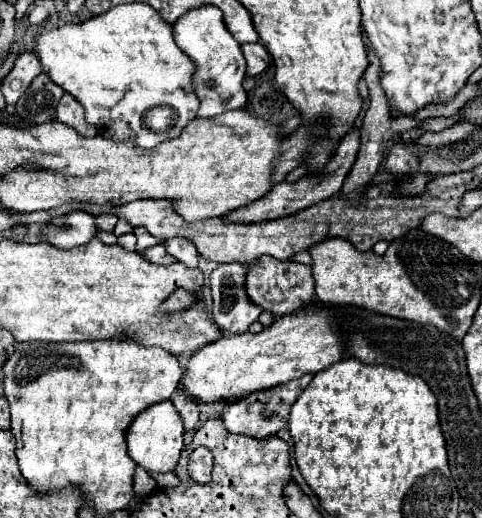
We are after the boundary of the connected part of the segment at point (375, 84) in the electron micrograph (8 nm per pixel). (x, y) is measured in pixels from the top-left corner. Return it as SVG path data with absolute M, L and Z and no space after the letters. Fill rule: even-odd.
M362 33L362 39L364 39L364 45L366 45L366 53L368 53L368 67L366 67L366 71L364 71L362 79L364 79L364 81L366 81L366 85L368 85L368 93L370 93L370 107L368 107L368 111L366 111L366 115L364 115L364 121L362 121L362 127L360 127L360 151L358 151L356 163L354 163L352 171L348 173L346 183L344 183L344 187L342 187L342 197L350 199L350 201L354 199L352 203L356 203L356 201L360 199L360 189L362 189L362 187L366 187L366 185L372 181L372 177L378 173L378 167L380 167L380 163L382 163L382 157L384 157L386 145L388 145L388 141L390 141L396 133L411 130L412 127L423 127L425 131L438 133L455 125L460 120L460 114L447 118L428 118L423 120L423 122L421 120L418 121L418 119L406 117L406 115L398 115L398 117L394 117L394 115L392 115L390 101L386 99L384 89L382 89L382 83L380 83L380 81L382 81L380 59L378 59L378 55L374 53L374 49L372 49L370 39L368 39L368 35L366 35L366 33Z

